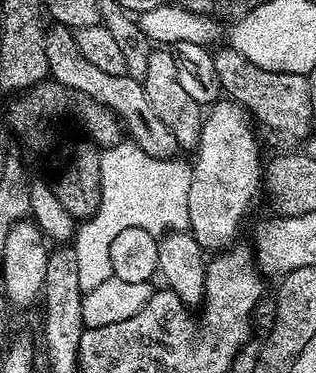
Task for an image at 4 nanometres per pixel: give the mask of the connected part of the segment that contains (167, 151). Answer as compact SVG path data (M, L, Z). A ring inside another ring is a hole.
M52 23L47 28L45 58L50 79L61 82L73 90L81 90L81 94L89 94L93 102L109 109L119 119L126 135L127 132L131 135L128 136L130 143L145 150L145 154L166 160L180 151L177 138L173 138L169 126L164 126L161 118L153 114L153 106L149 106L149 98L145 98L142 83L129 75L113 77L102 70L97 70L96 66L93 66L79 51L75 41L75 32L72 29L66 28L64 24L56 23Z

